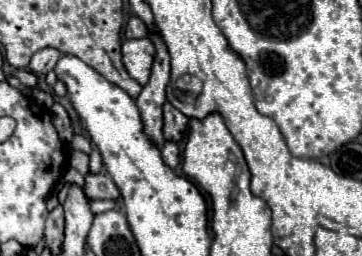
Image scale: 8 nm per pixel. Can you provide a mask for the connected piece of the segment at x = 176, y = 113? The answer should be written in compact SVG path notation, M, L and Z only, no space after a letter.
M170 102L164 104L164 138L178 142L188 128L188 118Z

